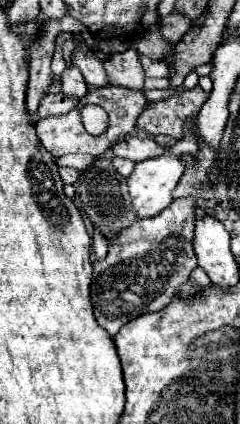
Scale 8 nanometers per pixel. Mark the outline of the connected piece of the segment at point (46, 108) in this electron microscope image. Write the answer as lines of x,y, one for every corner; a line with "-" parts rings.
62,92
58,94
46,94
42,100
40,100
40,110
36,114
36,118
46,118
46,116
52,116
52,114
66,114
74,108
74,96
66,96

